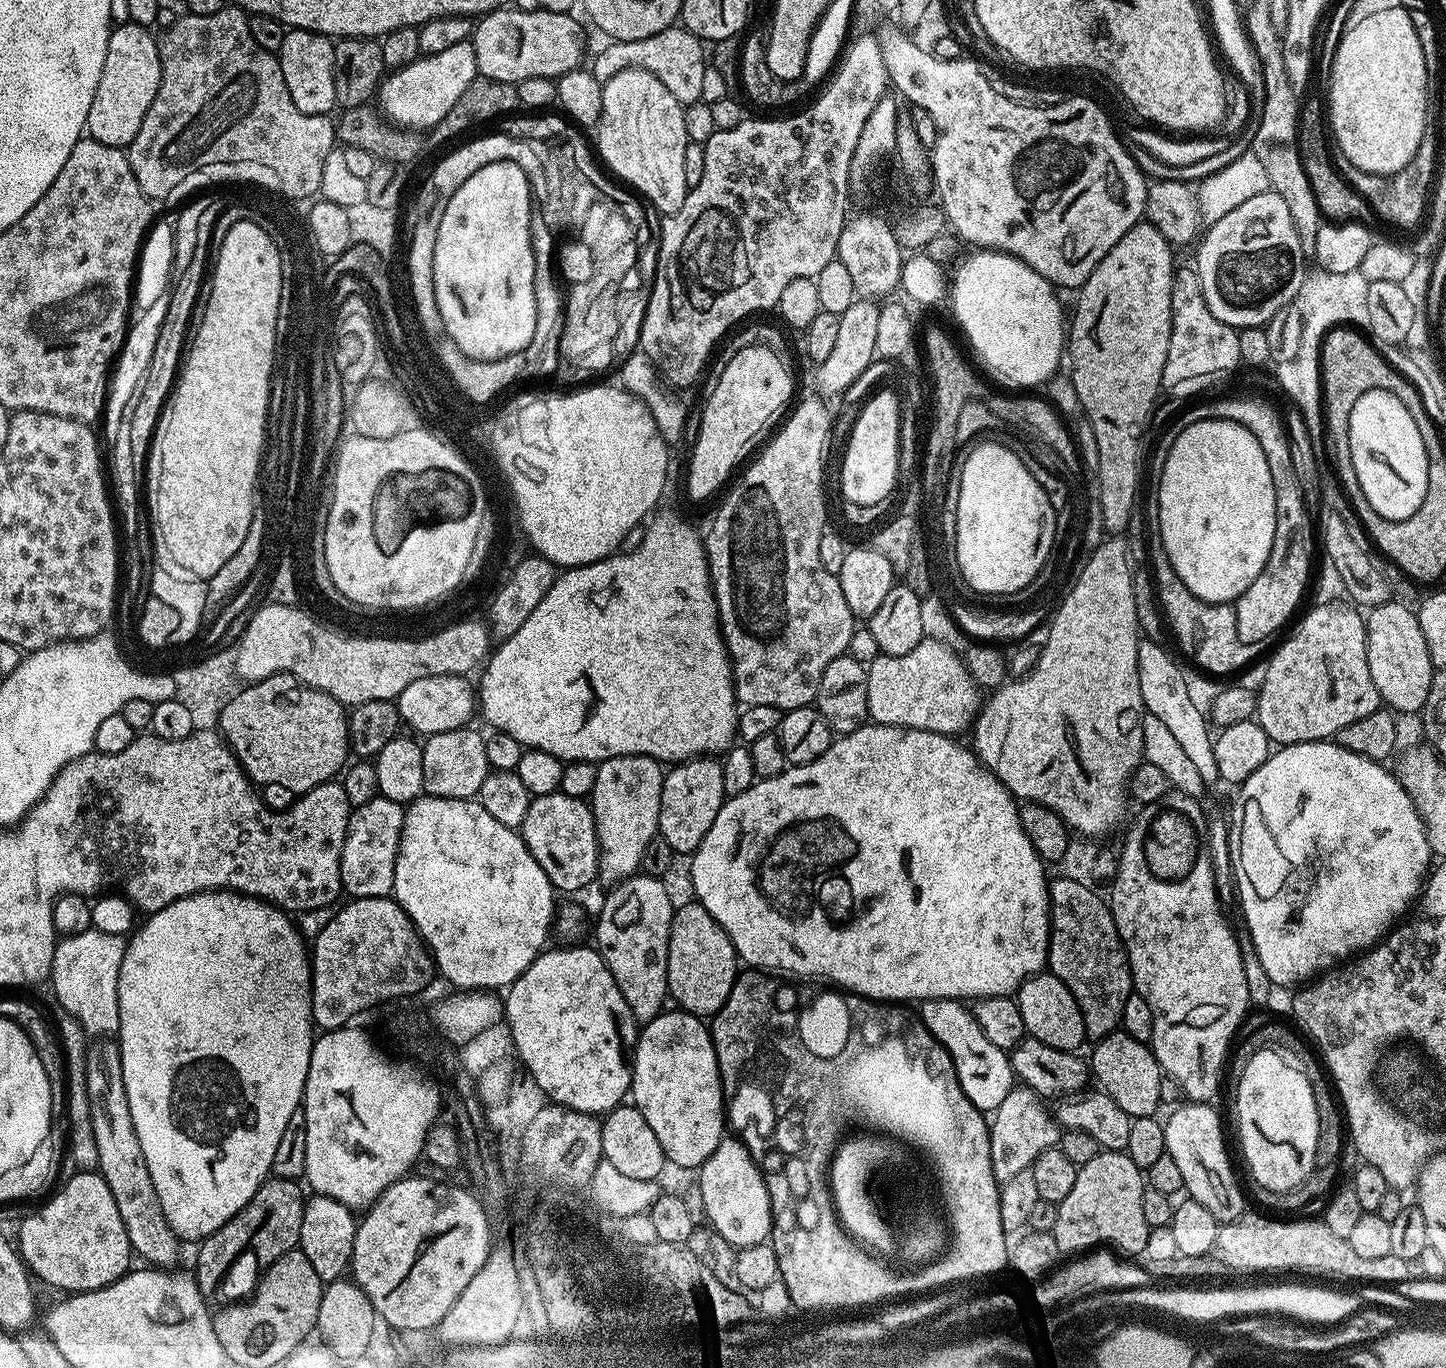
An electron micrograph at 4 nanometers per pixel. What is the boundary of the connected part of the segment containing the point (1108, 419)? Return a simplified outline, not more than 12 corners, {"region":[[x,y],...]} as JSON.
{"region":[[1138,222],[1078,292],[1066,360],[1094,468],[1140,472],[1170,350],[1168,240]]}

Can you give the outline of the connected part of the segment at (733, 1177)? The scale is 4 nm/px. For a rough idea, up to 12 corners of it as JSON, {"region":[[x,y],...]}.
{"region":[[721,1140],[698,1169],[711,1231],[733,1249],[772,1235],[761,1165]]}

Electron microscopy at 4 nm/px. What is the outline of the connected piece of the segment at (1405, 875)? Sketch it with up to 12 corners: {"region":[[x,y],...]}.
{"region":[[1286,744],[1243,781],[1273,985],[1371,949],[1428,836],[1383,763]]}

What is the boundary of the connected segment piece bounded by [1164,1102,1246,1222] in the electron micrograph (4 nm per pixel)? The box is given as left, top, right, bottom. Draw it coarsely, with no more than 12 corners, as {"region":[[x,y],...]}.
{"region":[[1208,1104],[1164,1124],[1183,1191],[1217,1222],[1245,1215],[1220,1116]]}

